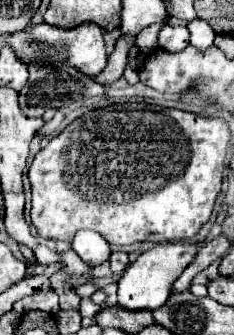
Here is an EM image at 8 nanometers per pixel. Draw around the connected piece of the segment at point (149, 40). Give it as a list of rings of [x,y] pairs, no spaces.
[[[167,20],[165,22],[159,22],[159,24],[153,24],[153,26],[147,26],[147,30],[141,30],[141,34],[137,36],[135,44],[137,44],[137,48],[143,54],[149,54],[151,50],[157,48],[157,34],[159,34],[159,30],[161,30],[163,24],[167,24]]]

